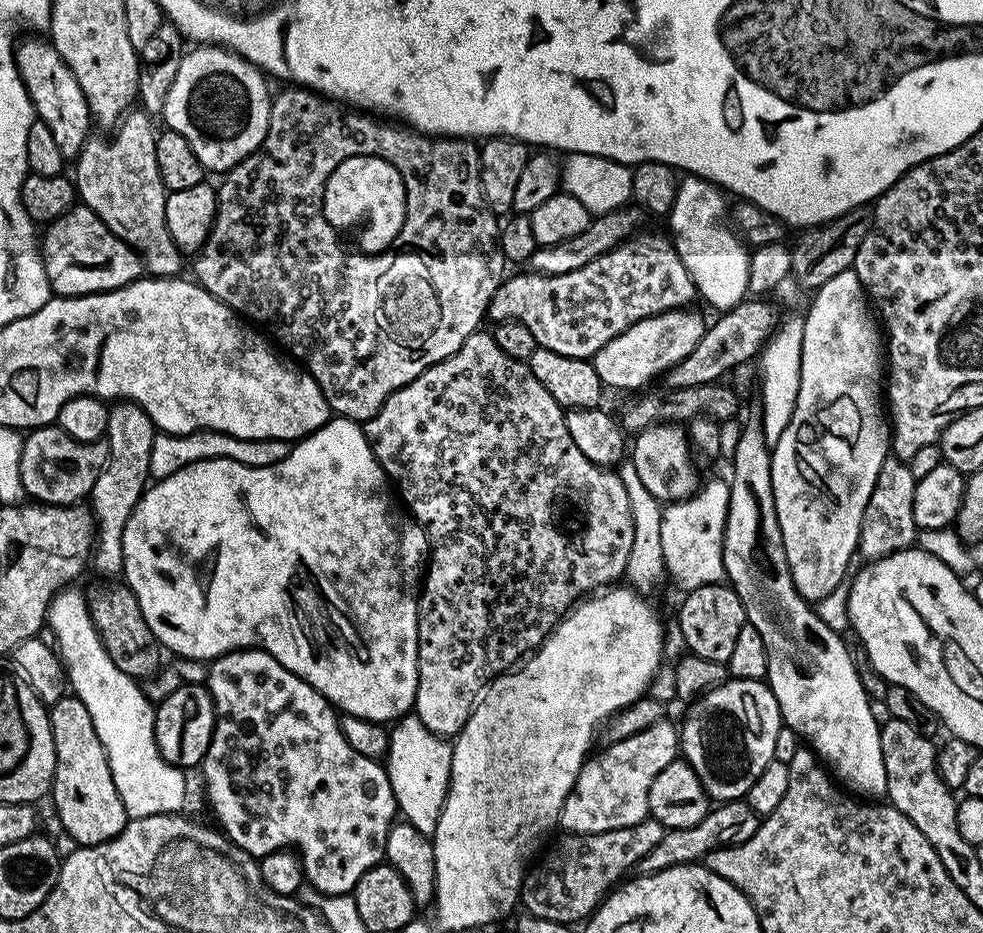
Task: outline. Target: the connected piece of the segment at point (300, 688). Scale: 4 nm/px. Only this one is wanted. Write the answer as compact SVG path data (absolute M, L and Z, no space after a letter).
M241 648L216 657L211 661L209 668L212 669L208 672L206 687L216 707L216 725L212 731L208 755L204 757L202 771L204 771L204 792L208 795L208 804L212 807L213 814L216 815L215 823L232 843L246 850L251 856L259 858L268 856L272 852L295 850L299 855L301 866L304 867L305 881L320 892L331 896L351 893L362 878L362 874L366 874L366 870L370 870L385 859L386 834L398 816L396 799L388 781L385 765L380 760L371 760L358 754L358 750L354 750L354 746L346 742L346 734L342 734L340 729L340 716L333 704L321 692L314 690L314 686L310 686L302 678L286 670L286 666L282 666L282 662L274 659L269 652L264 652L260 648Z

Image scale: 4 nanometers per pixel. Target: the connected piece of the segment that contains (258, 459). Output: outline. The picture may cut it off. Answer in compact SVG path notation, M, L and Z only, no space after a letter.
M189 432L186 436L169 436L157 434L154 446L150 450L149 477L153 481L165 480L170 474L190 466L194 462L205 458L219 458L221 460L237 460L248 464L252 468L265 468L277 464L287 458L290 451L289 441L286 440L243 440L228 436L224 432Z

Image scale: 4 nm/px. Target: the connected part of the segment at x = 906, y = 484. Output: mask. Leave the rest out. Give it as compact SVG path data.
M888 455L882 462L882 470L878 470L878 482L862 514L858 552L861 557L865 556L863 558L865 561L880 560L903 548L911 548L917 543L918 529L914 522L915 489L916 479L907 463L897 456Z

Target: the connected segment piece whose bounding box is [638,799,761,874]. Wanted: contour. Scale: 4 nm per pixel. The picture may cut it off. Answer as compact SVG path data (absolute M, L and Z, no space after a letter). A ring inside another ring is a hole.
M747 799L717 803L709 807L706 818L702 818L702 822L685 828L667 829L662 842L658 842L658 846L654 846L654 850L650 850L650 854L646 854L646 858L640 860L639 871L644 874L661 872L676 864L695 864L703 861L704 856L714 850L729 848L746 842L746 838L754 838L760 822L761 817L757 816L748 805Z

